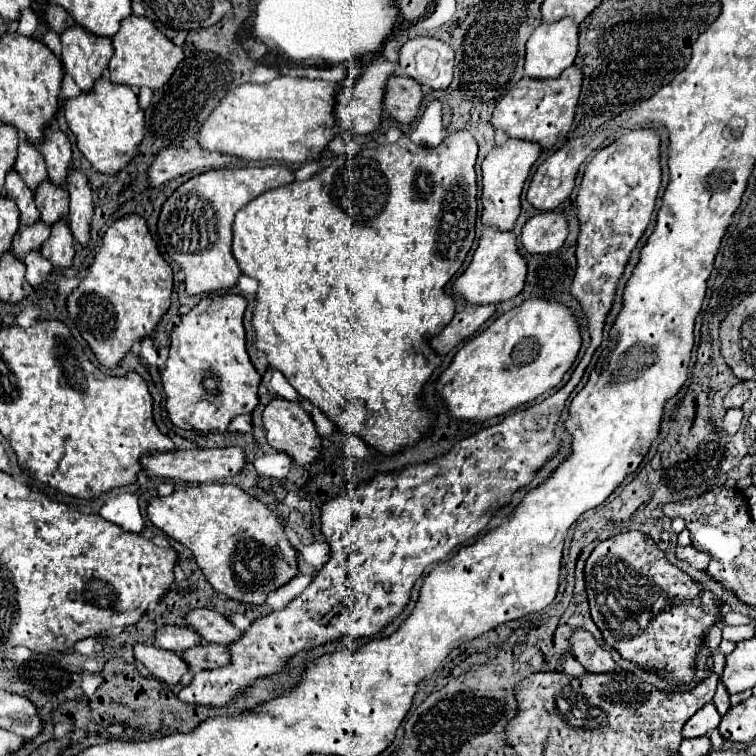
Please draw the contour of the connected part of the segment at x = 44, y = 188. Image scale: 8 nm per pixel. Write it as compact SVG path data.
M50 178L40 182L34 190L34 202L40 210L40 216L46 224L54 224L56 220L68 216L68 192L62 186L56 186Z

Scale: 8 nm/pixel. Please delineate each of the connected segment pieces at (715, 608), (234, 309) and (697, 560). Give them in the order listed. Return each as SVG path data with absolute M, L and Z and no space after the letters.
M634 530L602 540L594 548L584 566L584 580L592 620L602 630L604 640L610 648L618 650L622 658L638 662L642 668L668 672L680 684L692 682L694 650L706 636L706 628L718 624L720 620L720 602L712 592L702 588L698 580L692 580L680 568L670 564L650 536Z
M213 293L208 298L198 302L188 314L180 318L180 324L172 330L172 344L170 344L170 356L166 360L162 376L162 386L166 392L166 410L174 426L186 428L186 430L198 430L198 432L224 432L230 424L230 420L238 414L250 414L254 412L258 404L258 386L260 386L260 374L252 366L248 352L246 352L246 338L244 338L244 304L246 300L238 294Z
M678 546L676 548L676 558L686 562L686 564L690 564L690 566L694 566L694 568L698 568L698 570L706 570L706 566L710 562L710 554L708 552L700 552L694 546L686 546L686 548Z

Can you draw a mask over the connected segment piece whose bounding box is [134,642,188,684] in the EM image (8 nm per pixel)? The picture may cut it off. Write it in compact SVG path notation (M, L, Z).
M136 644L134 658L142 662L158 680L168 684L178 684L182 674L188 670L186 662L176 652L156 648L152 644Z

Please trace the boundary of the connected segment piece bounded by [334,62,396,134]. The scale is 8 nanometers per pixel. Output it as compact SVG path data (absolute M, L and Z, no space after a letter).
M372 62L372 64L368 64L364 68L362 80L352 84L352 88L350 86L340 86L340 90L336 94L336 108L334 108L336 120L352 126L354 132L358 132L358 134L374 132L378 128L378 124L380 124L380 118L382 118L384 86L386 86L386 80L394 74L394 70L396 70L394 62Z

